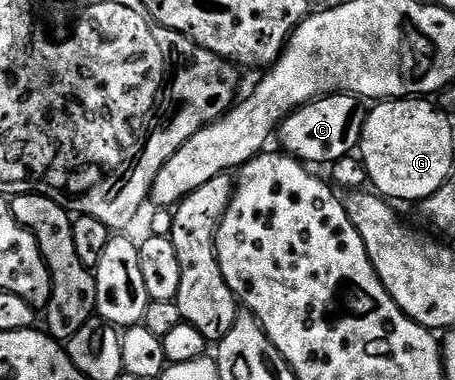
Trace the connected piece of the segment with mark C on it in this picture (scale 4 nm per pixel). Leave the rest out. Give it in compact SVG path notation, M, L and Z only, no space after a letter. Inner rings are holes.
M346 94L321 96L318 100L310 100L283 121L277 132L278 139L283 139L282 147L290 155L308 165L330 166L358 149L359 141L363 139L365 119L365 108L362 106L364 107L356 97Z

